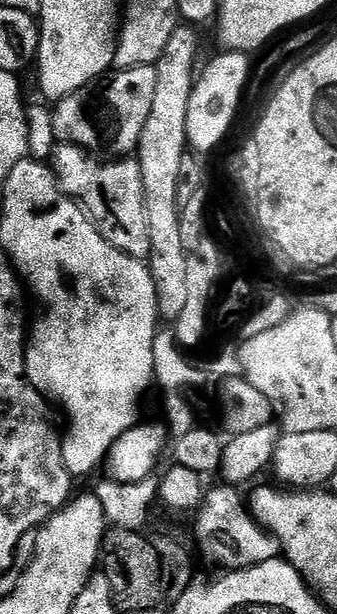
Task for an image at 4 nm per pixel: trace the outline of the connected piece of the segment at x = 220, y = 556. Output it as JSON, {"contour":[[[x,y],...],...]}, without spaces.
{"contour":[[[218,484],[202,495],[198,507],[199,519],[195,522],[195,542],[199,550],[219,568],[242,568],[256,566],[280,557],[281,547],[272,534],[268,534],[257,519],[251,515],[248,503],[231,484]]]}

